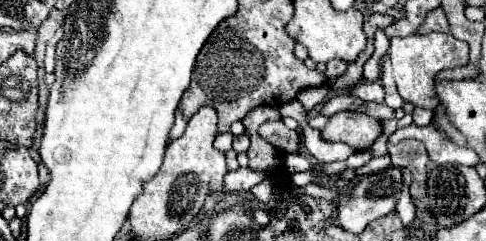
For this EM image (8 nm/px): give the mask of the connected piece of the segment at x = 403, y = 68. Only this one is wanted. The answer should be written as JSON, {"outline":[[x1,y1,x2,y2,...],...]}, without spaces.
{"outline":[[432,31,428,35,412,35,406,39,394,37,394,39,390,39,388,57,392,61,392,75,394,75,400,97,416,107,436,109,440,105,440,101,434,91,434,77,444,69,468,65,468,43,458,41,452,35,436,33,436,31]]}

